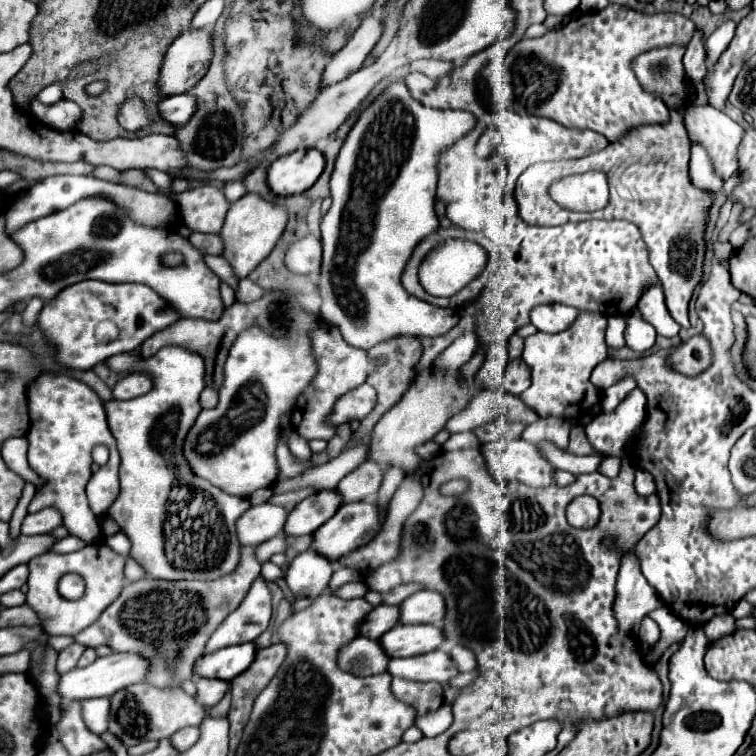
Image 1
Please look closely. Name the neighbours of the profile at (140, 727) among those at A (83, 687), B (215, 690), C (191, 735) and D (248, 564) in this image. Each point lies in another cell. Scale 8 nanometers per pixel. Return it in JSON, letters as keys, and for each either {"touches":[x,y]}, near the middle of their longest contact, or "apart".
{"A":{"touches":[126,687]},"B":{"touches":[198,702]},"C":{"touches":[183,727]},"D":{"touches":[159,687]}}

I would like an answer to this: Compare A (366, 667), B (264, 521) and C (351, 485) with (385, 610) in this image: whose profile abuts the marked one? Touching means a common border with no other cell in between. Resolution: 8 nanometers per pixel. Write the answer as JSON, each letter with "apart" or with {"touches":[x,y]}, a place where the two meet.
{"A":{"touches":[369,636]},"B":"apart","C":"apart"}

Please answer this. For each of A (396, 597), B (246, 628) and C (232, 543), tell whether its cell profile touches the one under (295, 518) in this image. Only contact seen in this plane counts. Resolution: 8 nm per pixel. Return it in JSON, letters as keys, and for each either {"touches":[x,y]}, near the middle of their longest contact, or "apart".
{"A":"apart","B":"apart","C":"apart"}

